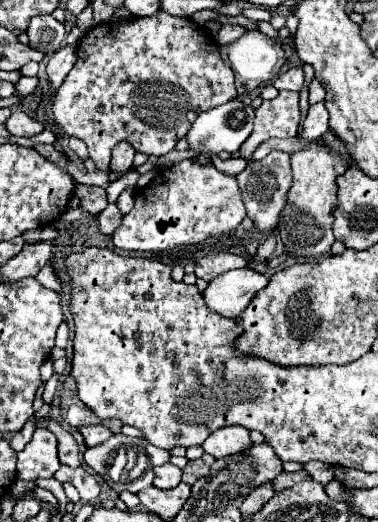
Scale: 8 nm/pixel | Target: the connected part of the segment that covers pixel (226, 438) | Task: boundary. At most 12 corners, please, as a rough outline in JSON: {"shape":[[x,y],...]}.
{"shape":[[243,426],[219,428],[203,442],[215,458],[243,452],[251,446]]}

